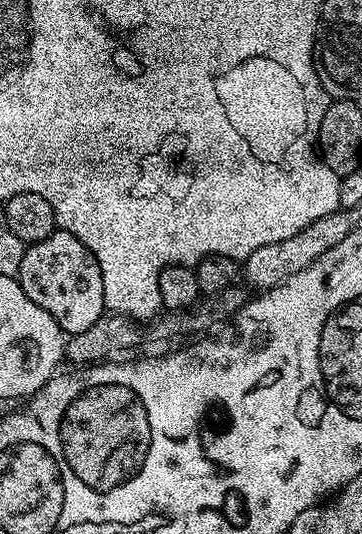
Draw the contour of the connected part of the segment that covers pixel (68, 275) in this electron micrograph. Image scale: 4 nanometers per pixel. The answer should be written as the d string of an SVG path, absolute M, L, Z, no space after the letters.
M56 230L36 244L26 245L17 277L21 290L57 322L68 337L79 335L103 316L103 283L97 258L73 234Z

